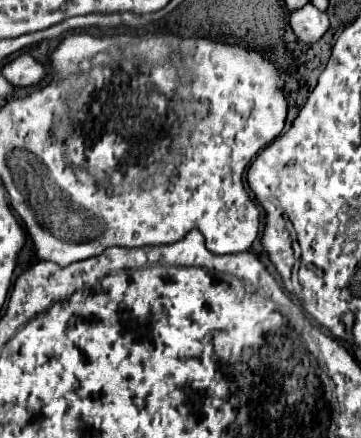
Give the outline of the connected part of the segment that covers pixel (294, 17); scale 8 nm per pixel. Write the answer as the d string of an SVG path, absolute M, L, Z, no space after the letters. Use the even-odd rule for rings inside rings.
M306 3L304 9L290 13L290 27L298 39L312 43L318 41L328 31L328 15L318 11L312 3Z

